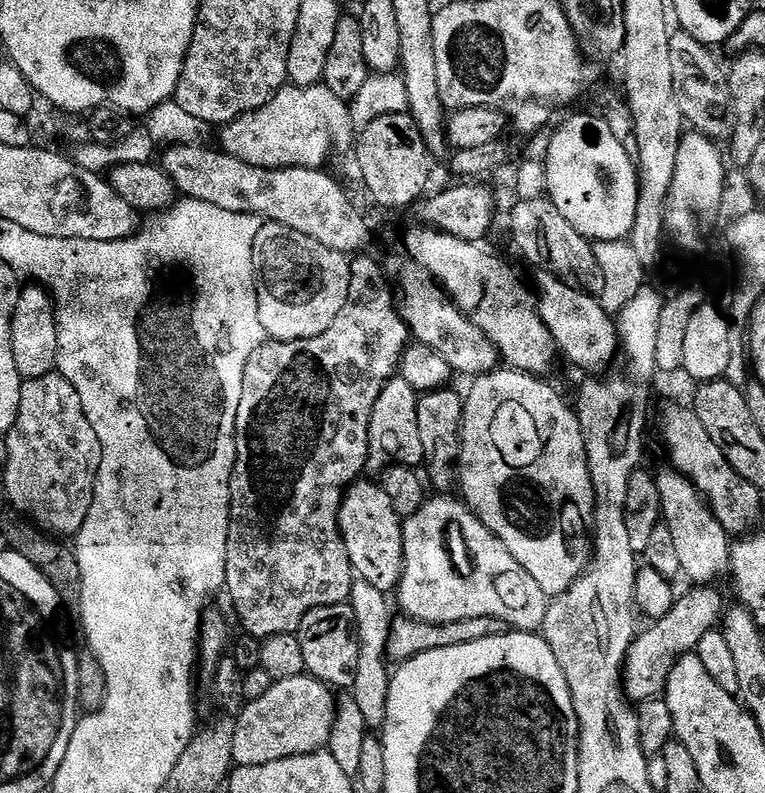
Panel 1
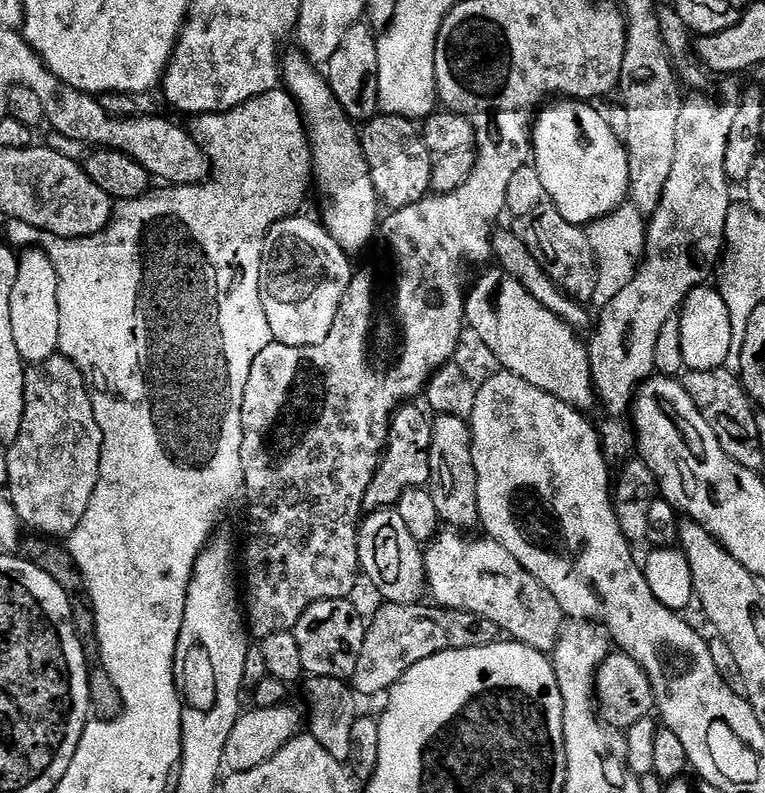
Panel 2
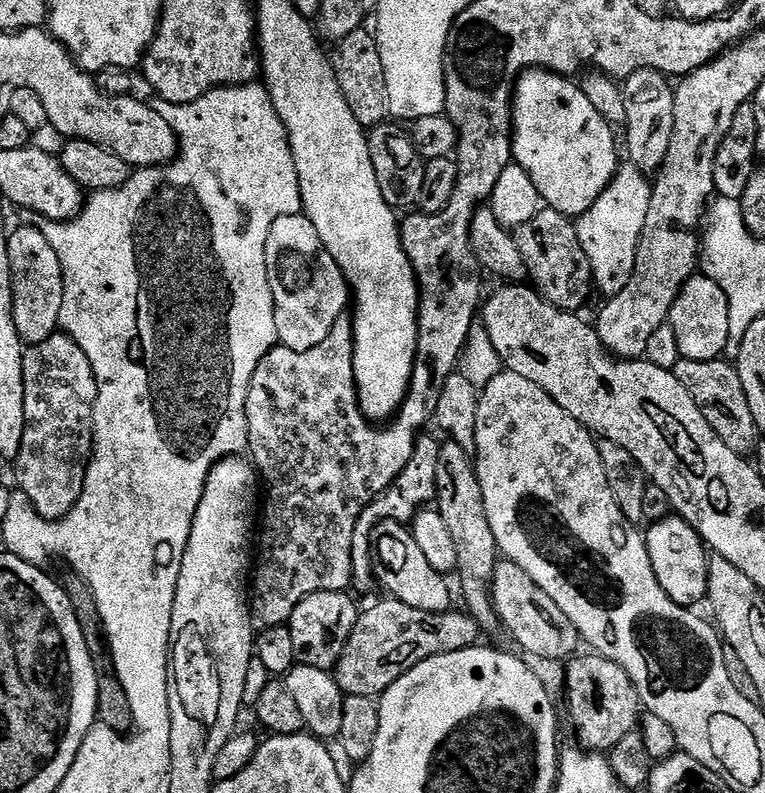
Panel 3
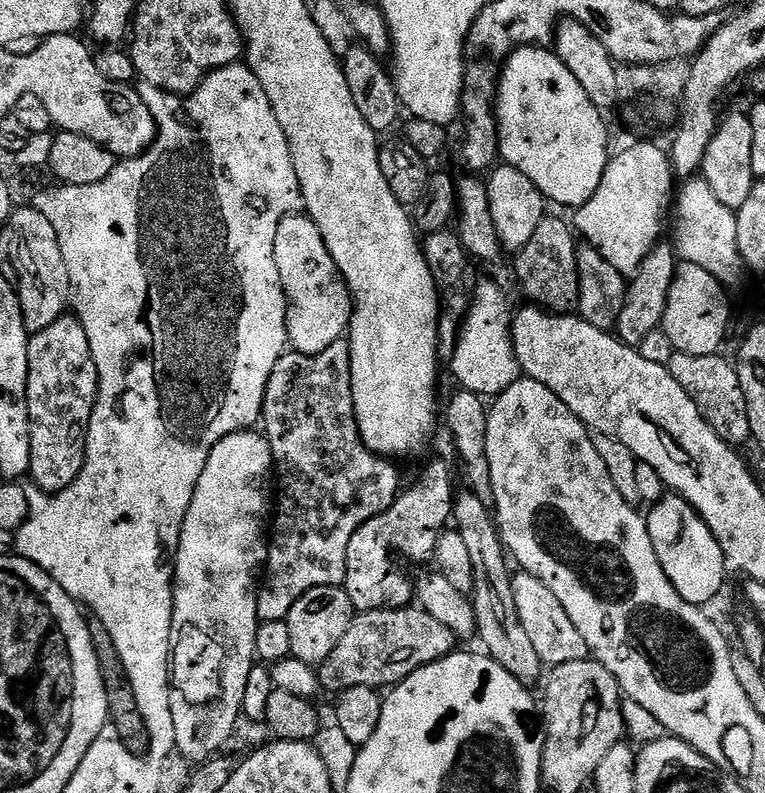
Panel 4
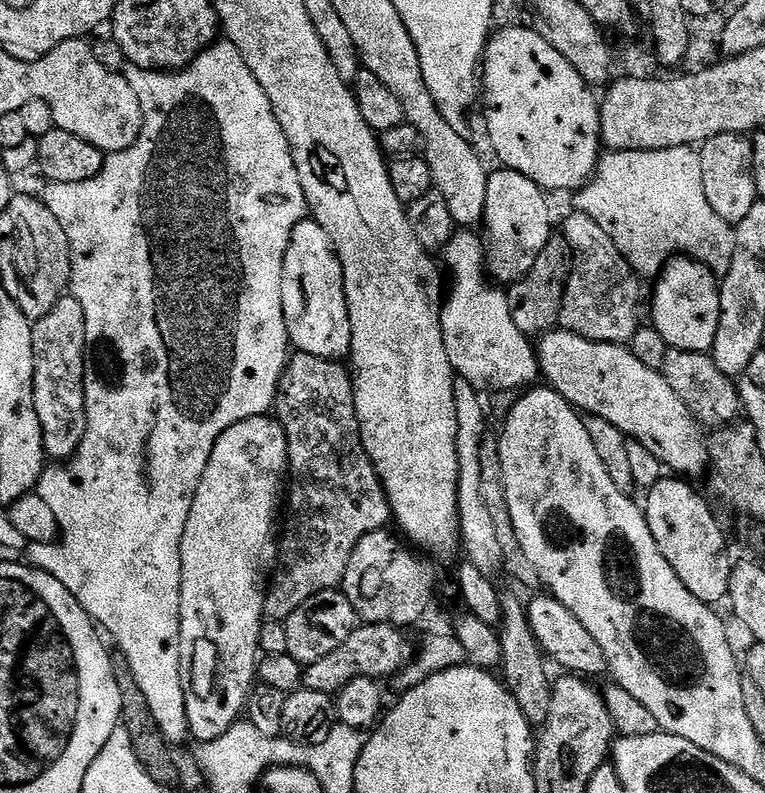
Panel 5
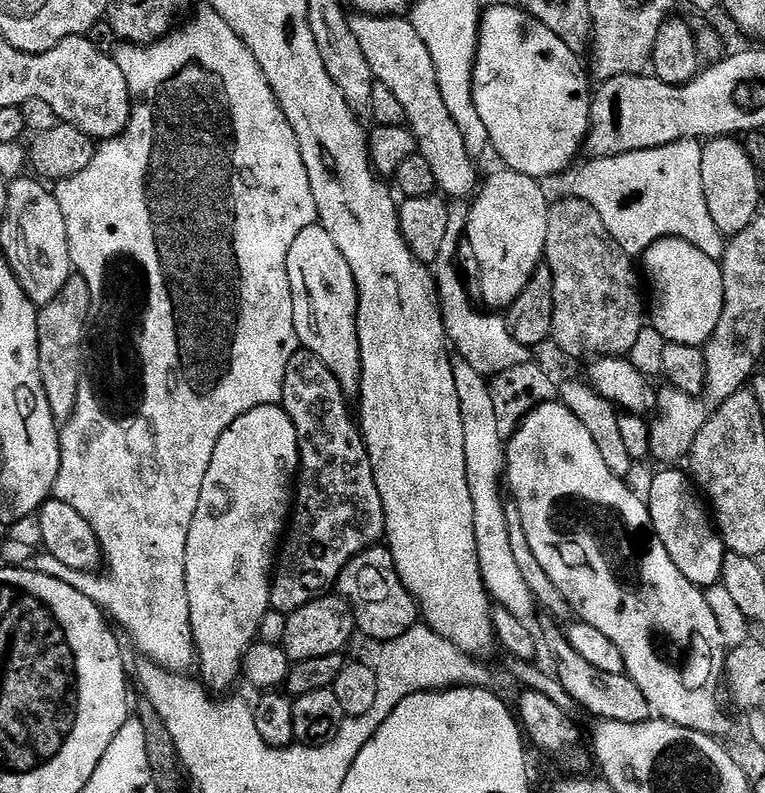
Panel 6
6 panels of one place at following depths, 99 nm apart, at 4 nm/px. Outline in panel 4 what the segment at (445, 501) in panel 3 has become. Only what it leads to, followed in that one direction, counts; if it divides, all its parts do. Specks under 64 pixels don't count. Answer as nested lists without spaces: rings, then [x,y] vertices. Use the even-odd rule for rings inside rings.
[[[464,490],[461,496],[459,493],[454,504],[454,528],[455,531],[462,534],[467,548],[470,549],[470,559],[474,562],[474,582],[476,584],[472,587],[470,599],[477,620],[478,640],[484,643],[483,651],[491,656],[494,662],[498,662],[498,666],[502,666],[502,670],[510,670],[510,674],[514,674],[514,678],[518,678],[518,682],[529,686],[535,686],[536,683],[539,685],[546,665],[540,661],[538,650],[534,650],[530,637],[526,635],[526,629],[522,627],[522,618],[518,618],[518,610],[514,606],[514,590],[512,589],[513,573],[508,572],[510,556],[500,538],[500,529],[496,527],[493,509],[484,505],[481,498],[476,497],[470,490]]]

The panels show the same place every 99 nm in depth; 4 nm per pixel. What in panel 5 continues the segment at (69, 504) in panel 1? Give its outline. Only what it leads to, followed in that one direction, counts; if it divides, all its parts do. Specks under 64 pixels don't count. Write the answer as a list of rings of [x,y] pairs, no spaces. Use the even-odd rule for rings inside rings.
[[[66,294],[42,319],[32,325],[34,346],[34,410],[42,422],[44,455],[52,462],[67,462],[76,455],[88,425],[88,407],[84,390],[86,369],[84,349],[86,318],[82,302]]]

